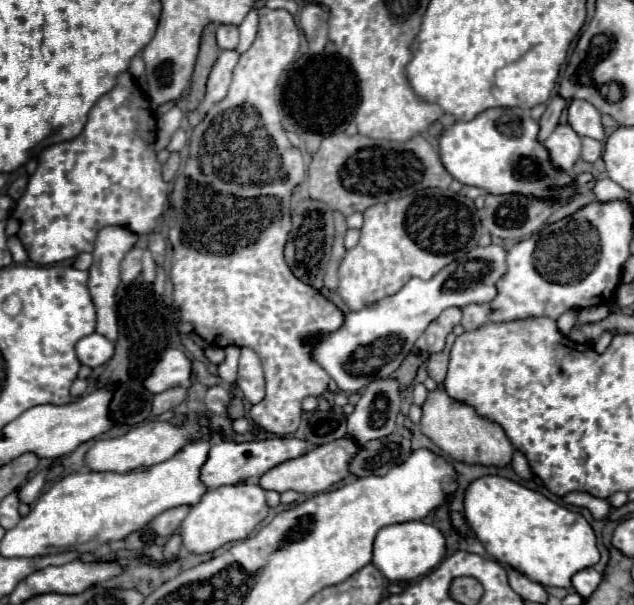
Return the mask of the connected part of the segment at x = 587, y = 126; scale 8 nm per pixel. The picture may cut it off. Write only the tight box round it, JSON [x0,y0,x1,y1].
[569,100,605,140]

